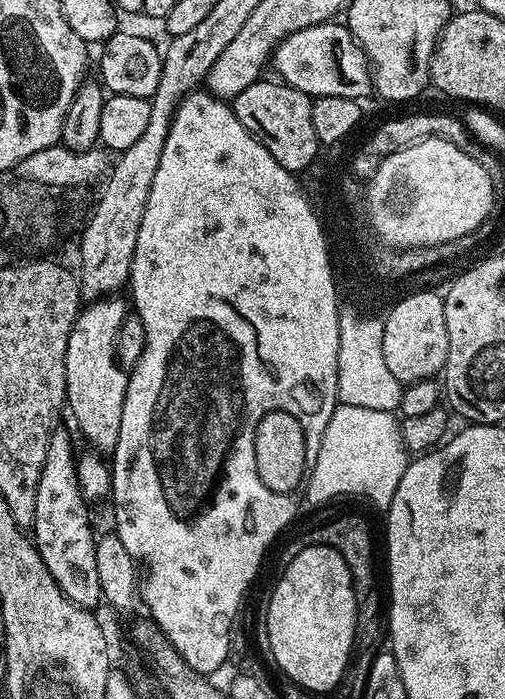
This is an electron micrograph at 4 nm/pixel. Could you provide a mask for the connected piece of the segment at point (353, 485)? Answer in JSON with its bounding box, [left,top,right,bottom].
[307,404,410,506]

